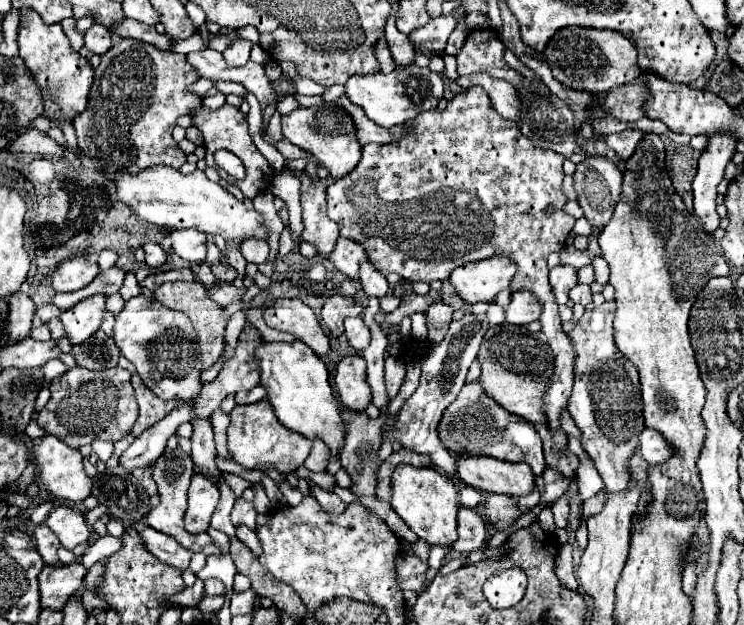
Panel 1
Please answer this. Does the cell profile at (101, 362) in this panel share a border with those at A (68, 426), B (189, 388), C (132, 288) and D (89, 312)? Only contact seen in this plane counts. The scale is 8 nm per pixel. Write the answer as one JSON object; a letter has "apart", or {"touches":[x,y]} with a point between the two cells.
{"A":{"touches":[96,370]},"B":{"touches":[116,345]},"C":"apart","D":{"touches":[88,338]}}

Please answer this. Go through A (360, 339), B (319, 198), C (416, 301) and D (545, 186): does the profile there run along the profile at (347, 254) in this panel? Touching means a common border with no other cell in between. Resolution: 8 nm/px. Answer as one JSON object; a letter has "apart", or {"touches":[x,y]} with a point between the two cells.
{"A":"apart","B":{"touches":[333,247]},"C":"apart","D":{"touches":[357,242]}}

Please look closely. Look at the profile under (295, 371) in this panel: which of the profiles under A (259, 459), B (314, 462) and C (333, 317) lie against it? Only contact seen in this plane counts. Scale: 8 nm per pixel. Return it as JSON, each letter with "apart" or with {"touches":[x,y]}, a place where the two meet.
{"A":{"touches":[283,424]},"B":{"touches":[325,444]},"C":"apart"}

